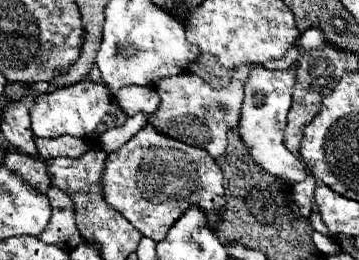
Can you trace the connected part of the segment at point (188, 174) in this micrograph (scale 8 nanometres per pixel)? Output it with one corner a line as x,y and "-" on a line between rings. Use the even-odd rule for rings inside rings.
153,125
143,127
123,147
109,153
109,165
105,165
101,187
103,187
105,201
113,209
117,209
121,215
125,215
127,221
137,231
141,231
145,237
151,237
153,241
165,239
167,231
177,221
177,217
181,217
181,211
185,211
189,203
201,205
201,209
205,209
205,213
209,217
209,225
215,227
219,221
219,215
223,213
223,201
225,201
223,199
223,195
225,195
223,193
223,173
217,167
215,159
205,149
191,147
173,137
167,137
165,133
157,133
157,129
153,129

